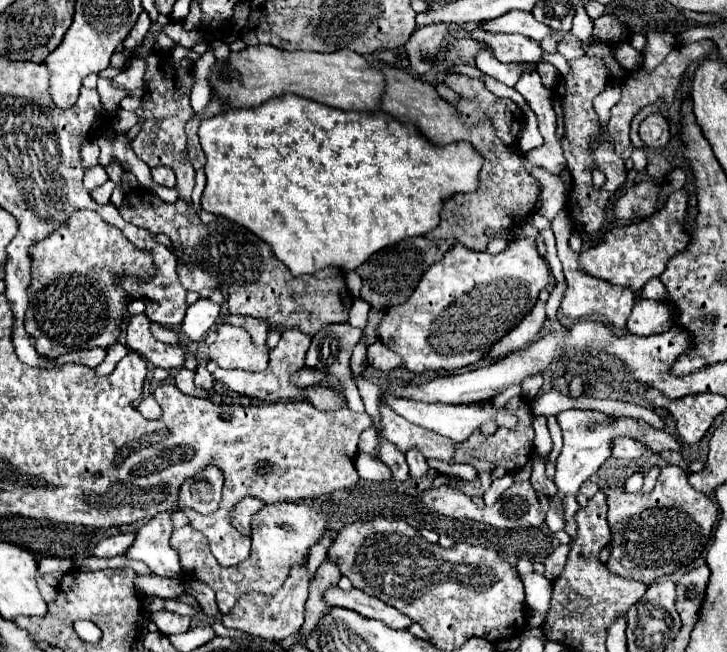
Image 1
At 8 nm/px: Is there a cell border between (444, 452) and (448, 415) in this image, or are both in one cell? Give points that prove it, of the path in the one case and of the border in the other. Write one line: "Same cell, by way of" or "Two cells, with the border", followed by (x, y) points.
Two cells, with the border (382, 403), (389, 405), (398, 415), (403, 416), (409, 422), (450, 438), (456, 444)

